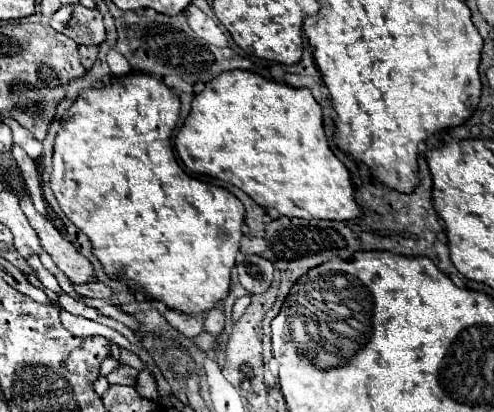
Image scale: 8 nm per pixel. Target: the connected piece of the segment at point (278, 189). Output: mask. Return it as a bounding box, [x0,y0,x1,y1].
[175,69,363,221]

